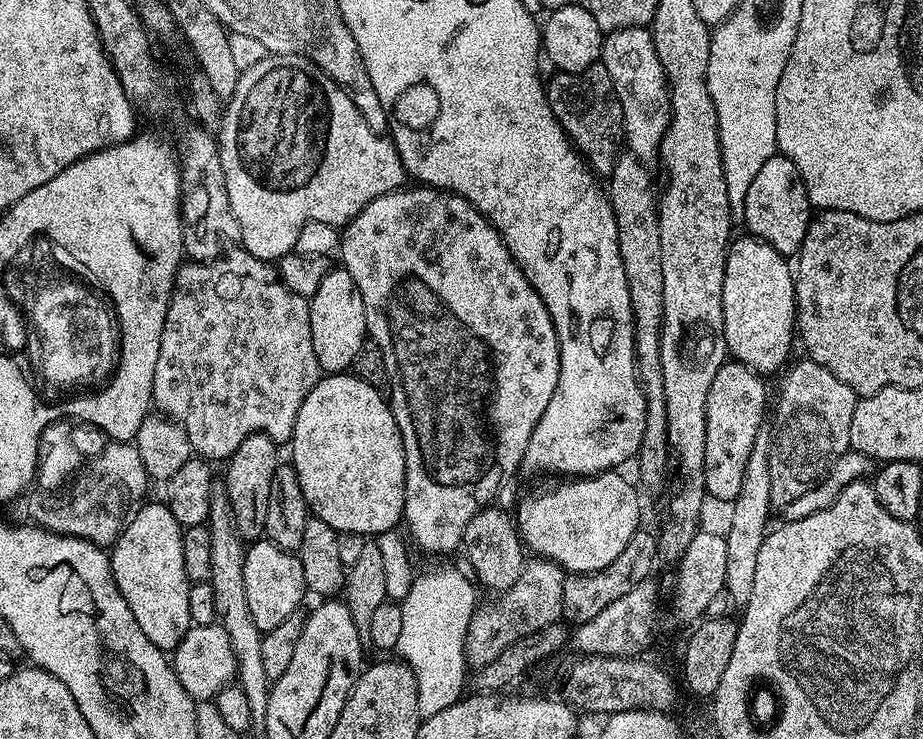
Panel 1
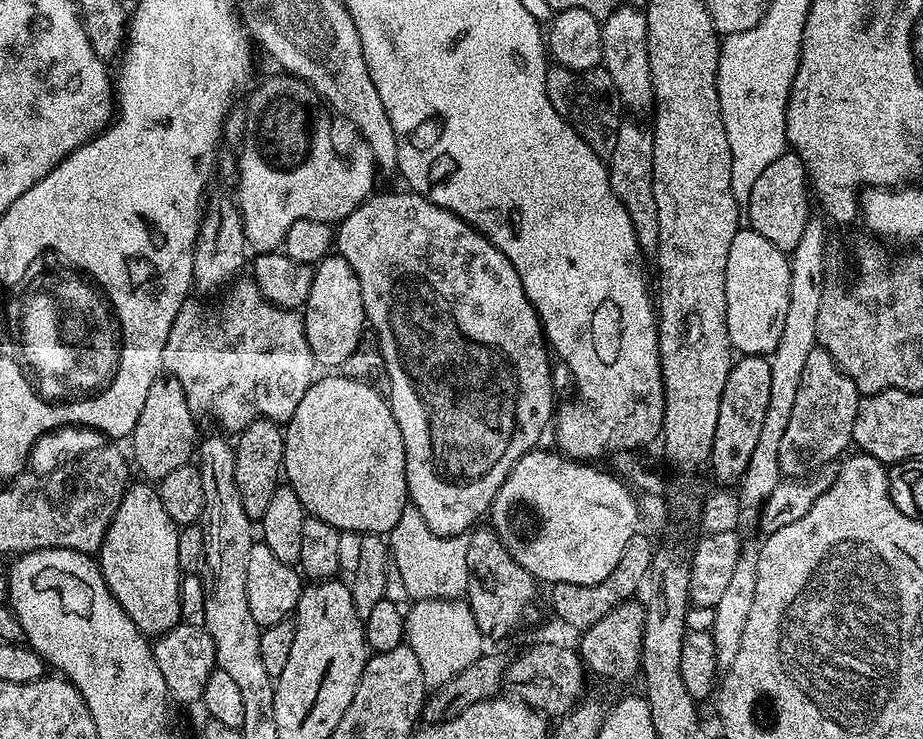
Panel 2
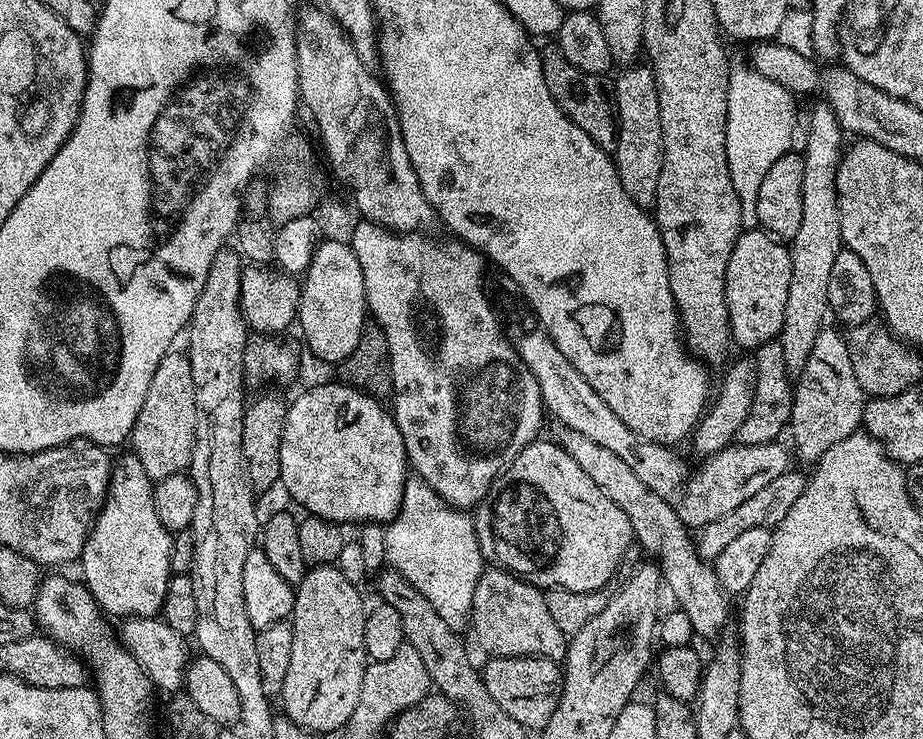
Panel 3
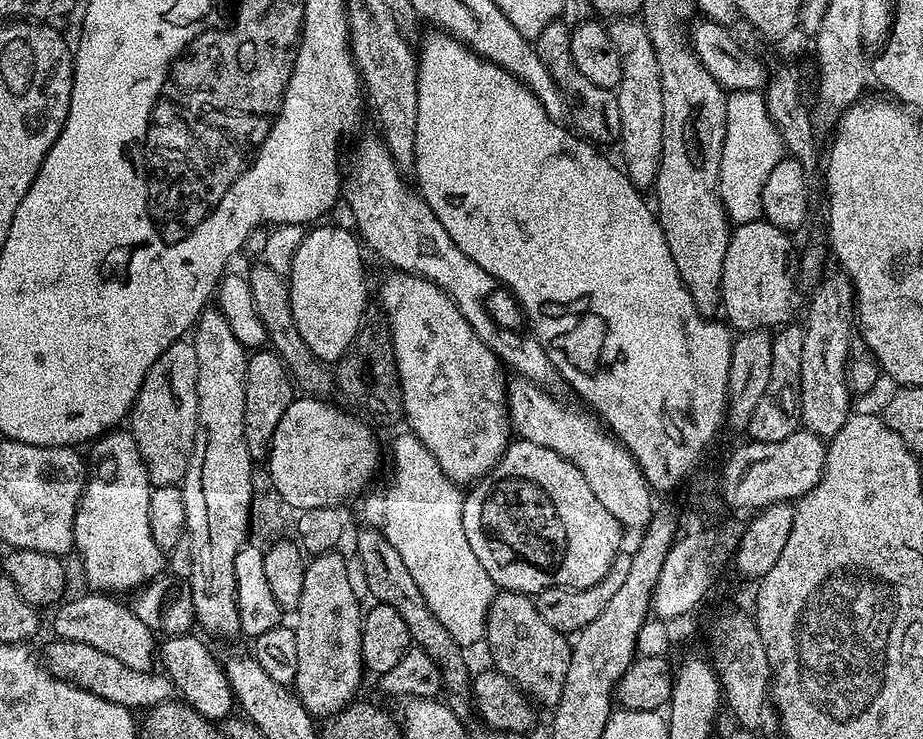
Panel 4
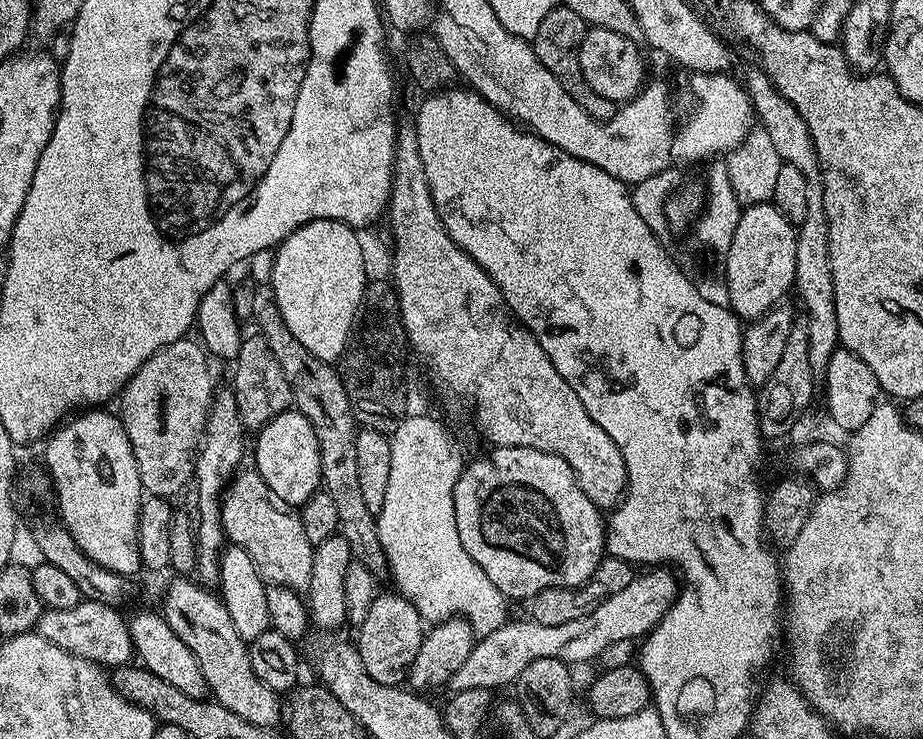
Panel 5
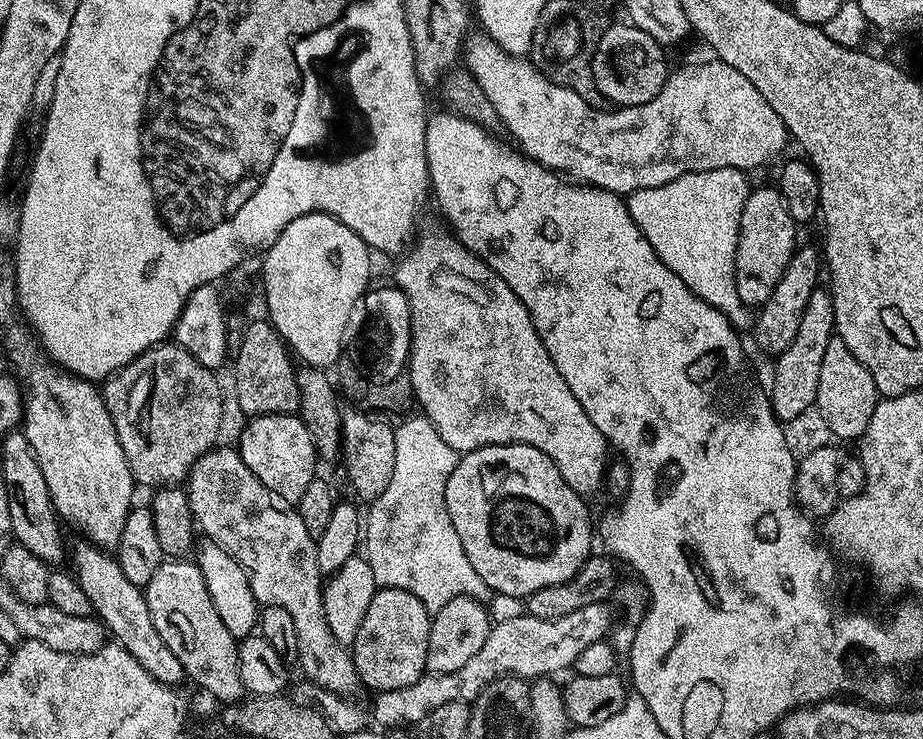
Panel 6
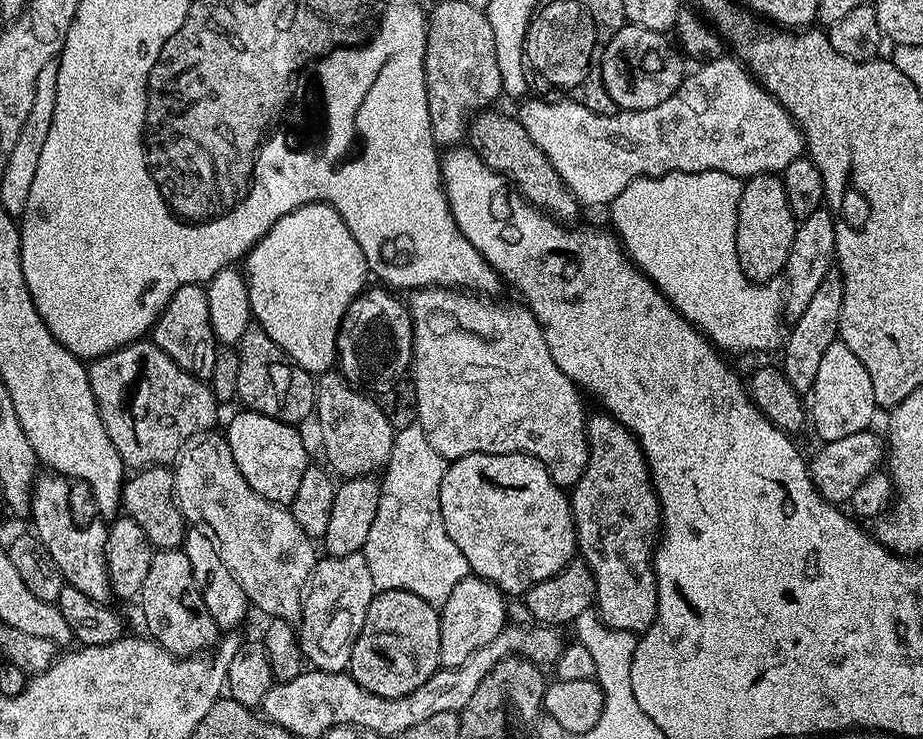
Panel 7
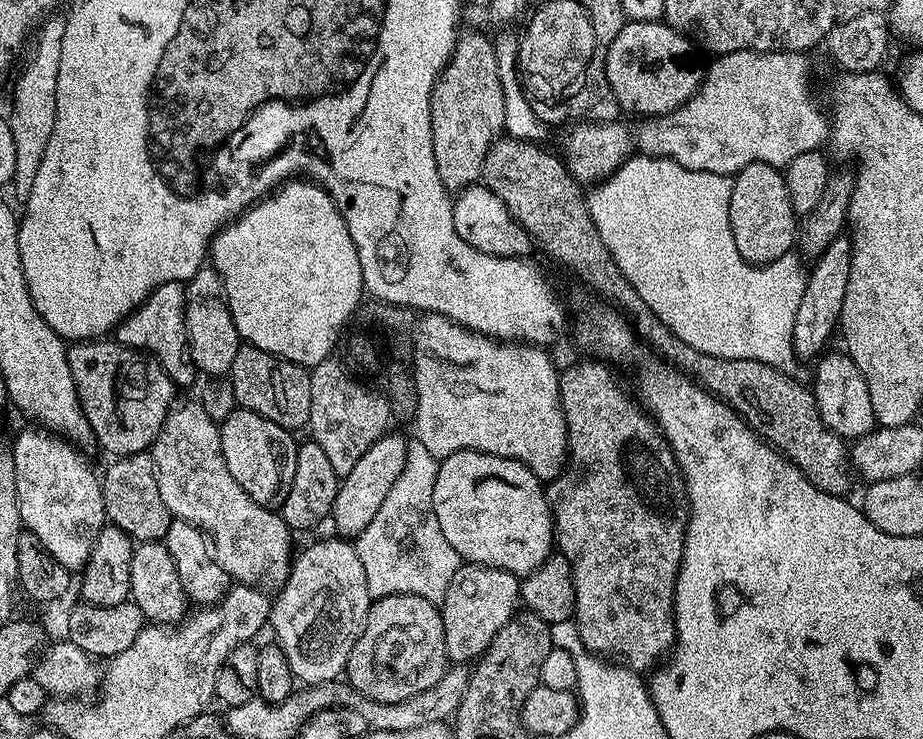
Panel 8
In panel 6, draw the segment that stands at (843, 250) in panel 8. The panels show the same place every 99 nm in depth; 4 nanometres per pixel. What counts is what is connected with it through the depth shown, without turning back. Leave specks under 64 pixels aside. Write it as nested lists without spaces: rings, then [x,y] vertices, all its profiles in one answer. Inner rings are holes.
[[[818,286],[814,294],[810,294],[810,302],[806,302],[798,334],[794,334],[794,342],[790,342],[790,346],[786,346],[786,350],[774,360],[776,369],[772,372],[770,399],[777,420],[788,421],[807,407],[815,405],[822,358],[825,357],[827,343],[834,336],[835,326],[832,293],[827,287]]]

